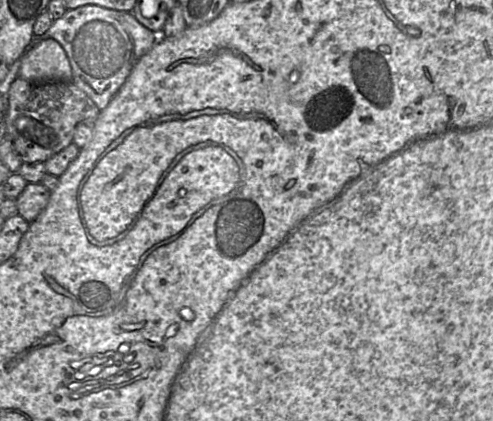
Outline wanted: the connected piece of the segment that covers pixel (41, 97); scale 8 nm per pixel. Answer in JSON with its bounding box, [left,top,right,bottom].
[6,78,100,163]

